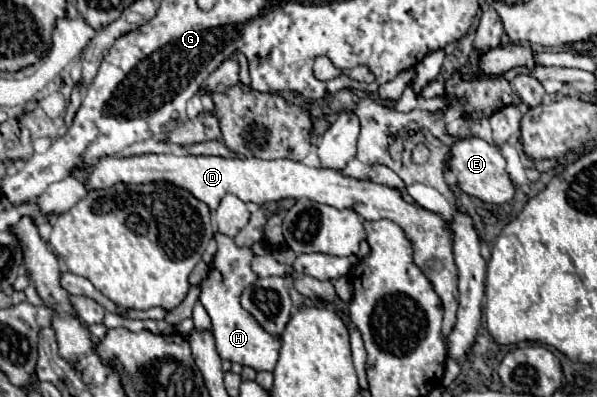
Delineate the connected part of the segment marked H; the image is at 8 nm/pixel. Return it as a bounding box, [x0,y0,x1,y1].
[199,235,279,371]

